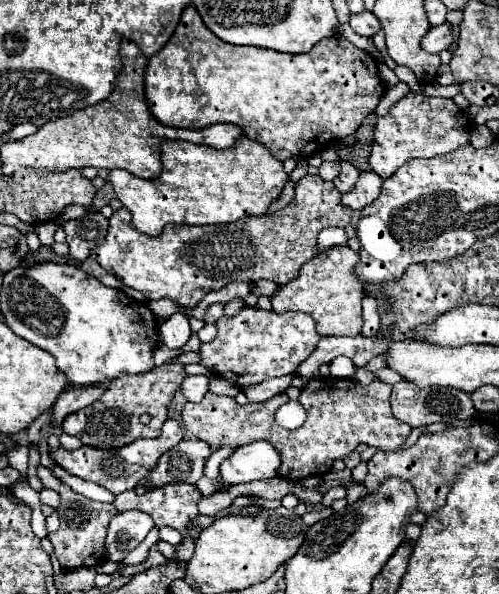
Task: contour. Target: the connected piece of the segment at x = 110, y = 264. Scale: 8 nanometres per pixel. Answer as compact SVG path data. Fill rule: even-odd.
M305 175L295 185L295 199L283 209L261 215L261 217L245 217L227 225L181 225L181 227L165 227L159 237L149 237L139 233L131 223L131 213L127 209L119 209L109 219L109 233L103 245L93 249L91 257L111 275L119 277L119 281L127 287L139 289L149 301L171 297L183 307L195 307L209 291L221 289L227 283L245 281L253 283L259 279L269 279L273 283L287 285L287 281L299 275L303 263L307 263L315 255L317 233L325 227L341 227L345 229L353 217L353 211L343 207L341 193L329 181L323 181L319 175Z

